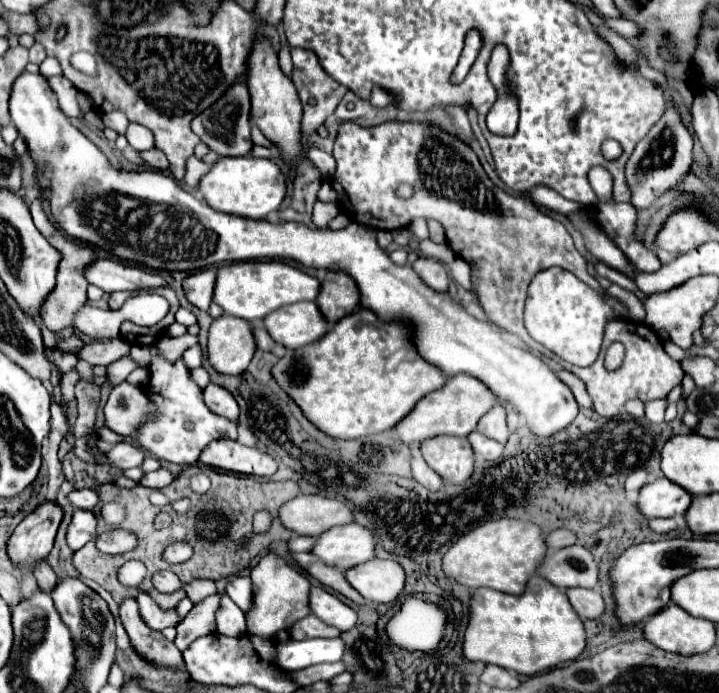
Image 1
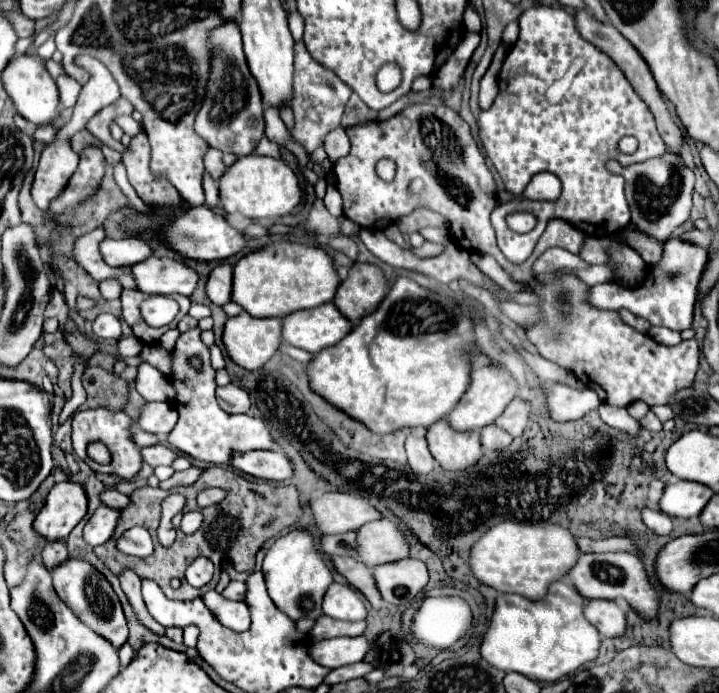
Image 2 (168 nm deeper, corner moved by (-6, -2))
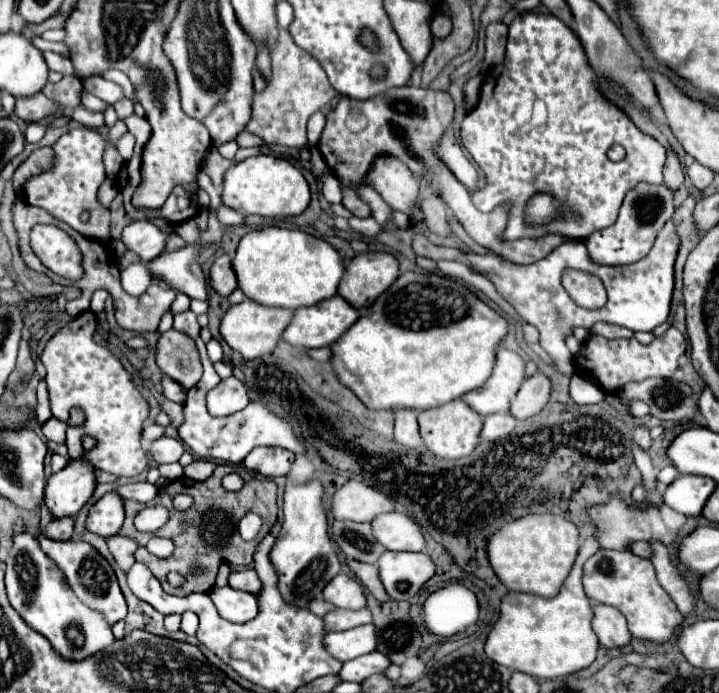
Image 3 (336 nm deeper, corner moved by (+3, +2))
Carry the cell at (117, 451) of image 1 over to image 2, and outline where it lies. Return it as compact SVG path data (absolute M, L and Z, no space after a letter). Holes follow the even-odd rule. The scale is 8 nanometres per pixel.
M156 444L156 446L142 448L140 454L142 454L142 460L144 460L146 464L150 464L152 468L156 468L156 466L170 466L172 460L176 458L174 450L170 450L170 448L164 446L164 444Z

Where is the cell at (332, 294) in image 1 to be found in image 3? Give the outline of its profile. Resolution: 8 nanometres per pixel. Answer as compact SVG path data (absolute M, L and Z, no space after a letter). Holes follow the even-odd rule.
M367 252L357 254L339 284L339 294L353 304L353 308L363 310L377 296L381 296L393 280L399 276L399 262L393 254L387 252Z

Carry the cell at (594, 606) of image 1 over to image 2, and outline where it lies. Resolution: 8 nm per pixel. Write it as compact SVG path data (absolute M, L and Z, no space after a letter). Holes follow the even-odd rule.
M602 598L586 600L584 616L600 632L602 638L620 636L626 630L626 614L612 600L602 600Z

